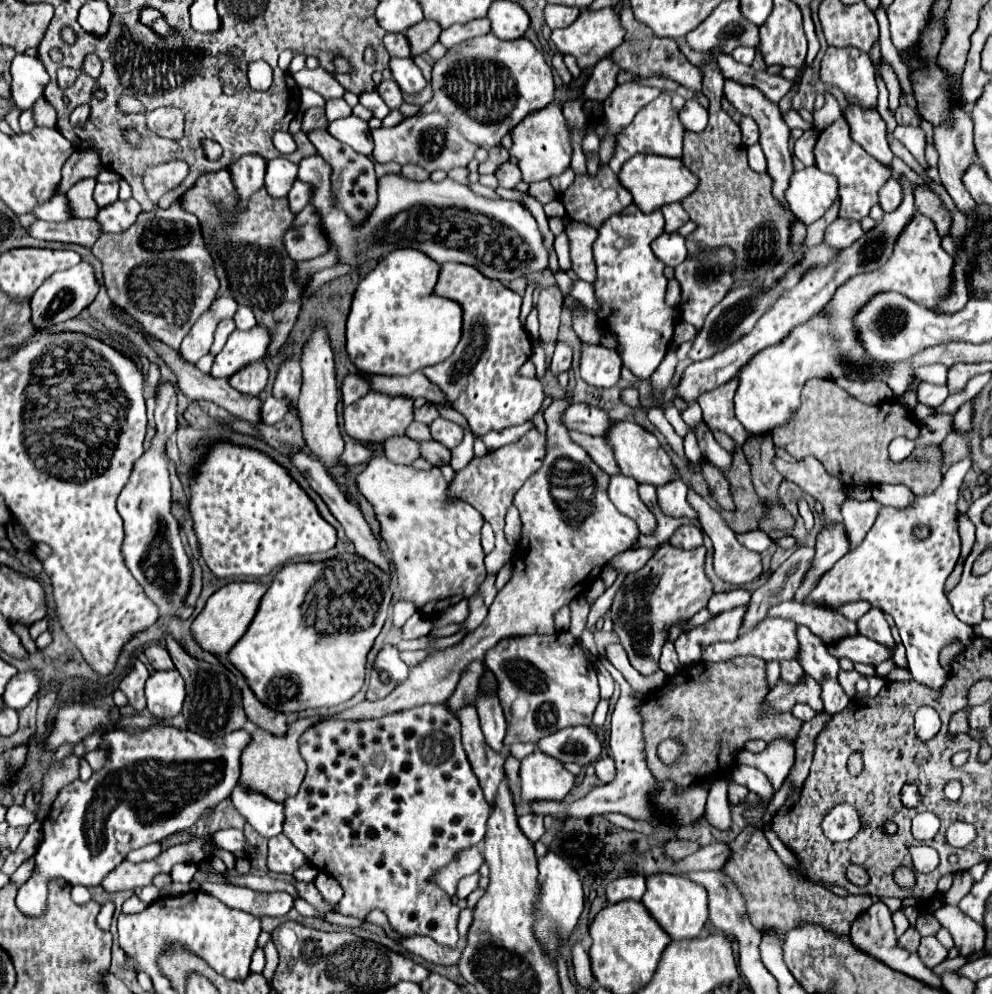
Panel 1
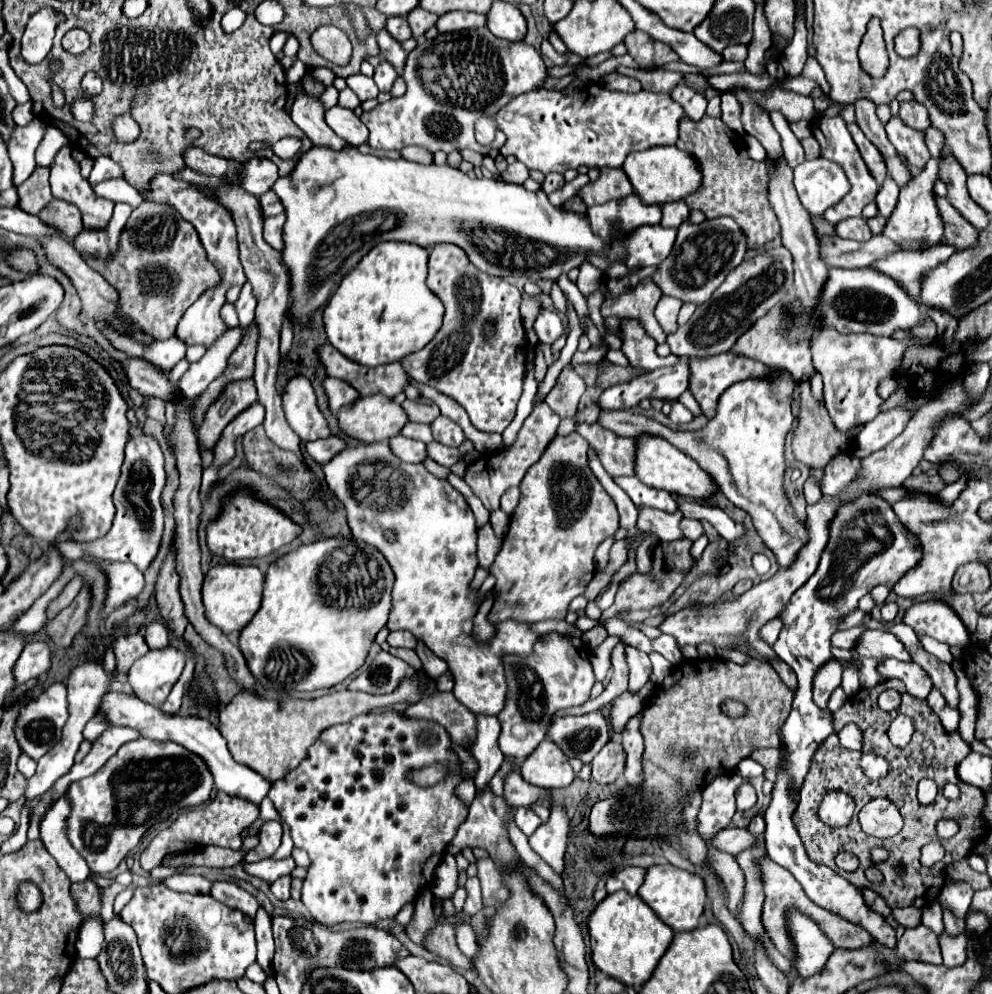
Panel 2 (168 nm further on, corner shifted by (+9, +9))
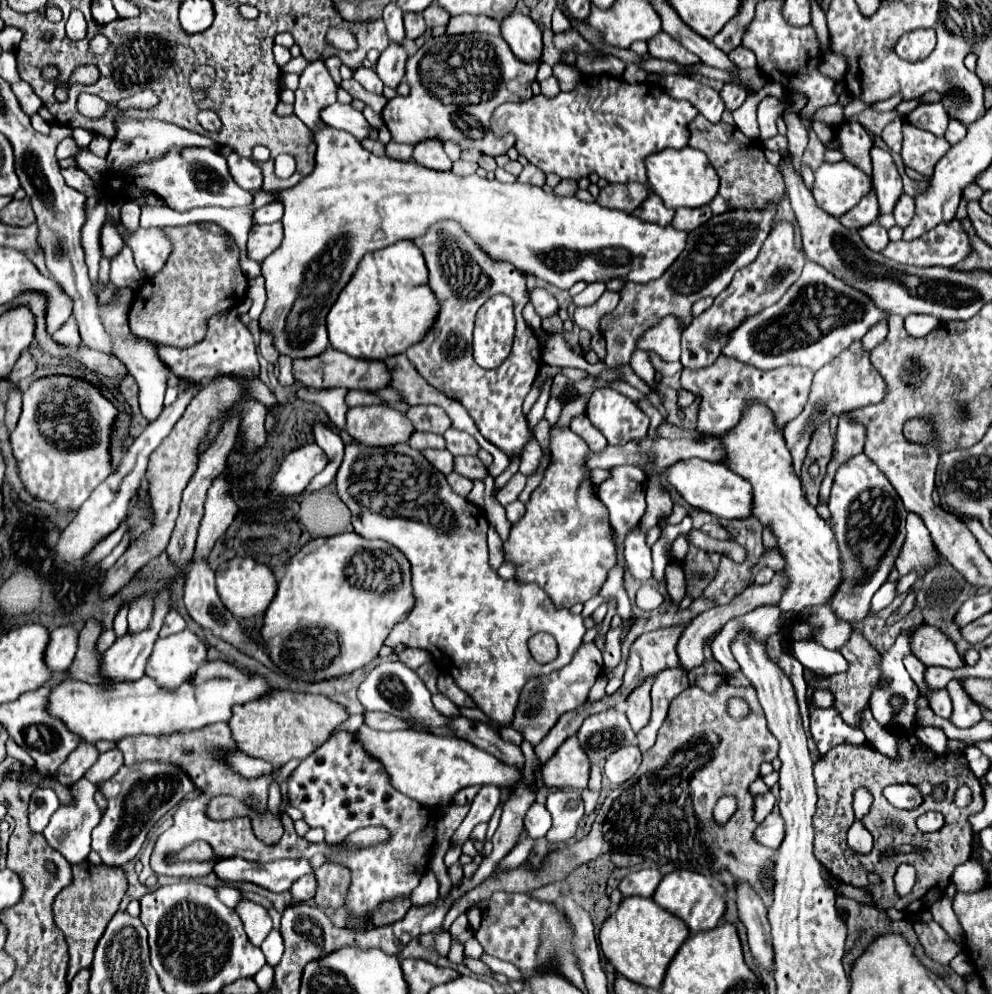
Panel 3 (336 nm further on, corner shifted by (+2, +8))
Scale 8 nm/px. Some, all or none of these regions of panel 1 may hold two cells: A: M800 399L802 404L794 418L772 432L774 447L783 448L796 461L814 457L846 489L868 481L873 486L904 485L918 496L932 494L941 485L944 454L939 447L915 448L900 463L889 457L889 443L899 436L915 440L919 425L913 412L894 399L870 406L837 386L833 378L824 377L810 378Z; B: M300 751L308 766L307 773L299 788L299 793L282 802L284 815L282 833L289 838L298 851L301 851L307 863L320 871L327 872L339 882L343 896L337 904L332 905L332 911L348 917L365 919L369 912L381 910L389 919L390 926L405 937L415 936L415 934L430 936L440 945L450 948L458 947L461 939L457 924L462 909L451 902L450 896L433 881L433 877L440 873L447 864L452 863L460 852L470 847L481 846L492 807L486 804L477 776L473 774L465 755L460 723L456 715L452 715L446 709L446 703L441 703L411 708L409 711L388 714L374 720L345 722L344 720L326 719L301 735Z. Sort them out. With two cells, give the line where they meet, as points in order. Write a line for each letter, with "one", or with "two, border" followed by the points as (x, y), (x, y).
A: one
B: one

